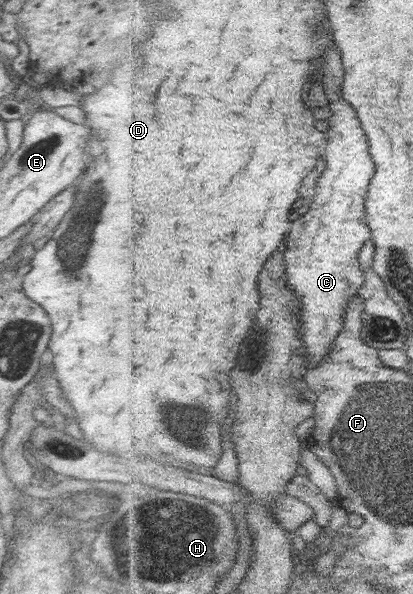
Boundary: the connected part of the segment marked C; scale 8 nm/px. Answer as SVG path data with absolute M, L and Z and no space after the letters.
M340 97L332 99L329 106L333 116L328 130L328 167L318 185L318 197L293 222L286 241L288 249L284 252L289 286L300 298L301 336L310 370L328 362L328 356L345 329L349 307L366 283L360 257L365 243L373 235L366 213L368 191L376 175L370 139L352 103Z

